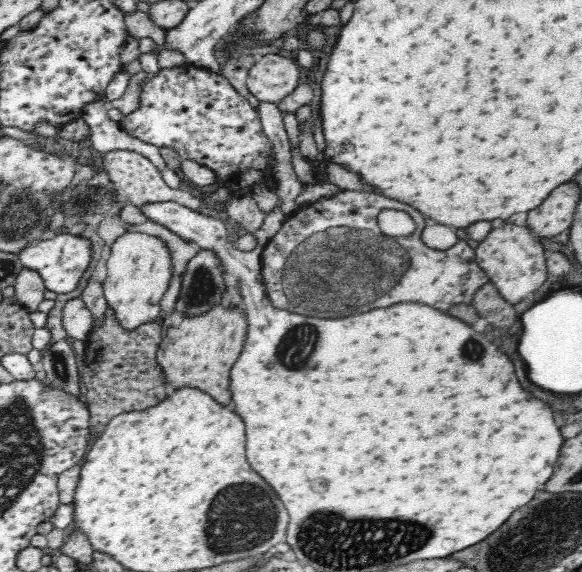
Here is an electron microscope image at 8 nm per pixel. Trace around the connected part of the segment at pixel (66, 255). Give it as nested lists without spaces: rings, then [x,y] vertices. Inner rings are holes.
[[[70,233],[58,234],[53,239],[47,239],[26,246],[17,254],[27,271],[35,271],[43,279],[45,289],[59,294],[67,294],[77,288],[85,268],[91,262],[91,248],[89,239],[83,239],[79,235]]]

